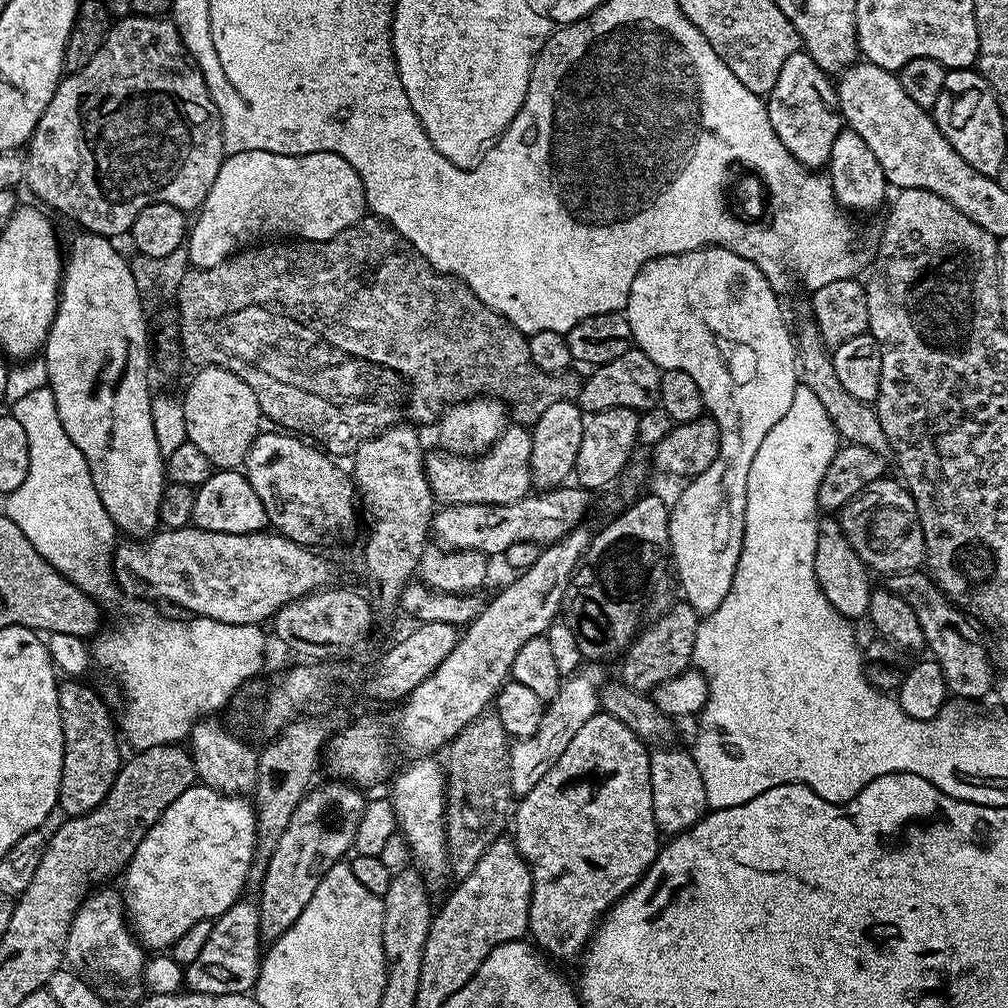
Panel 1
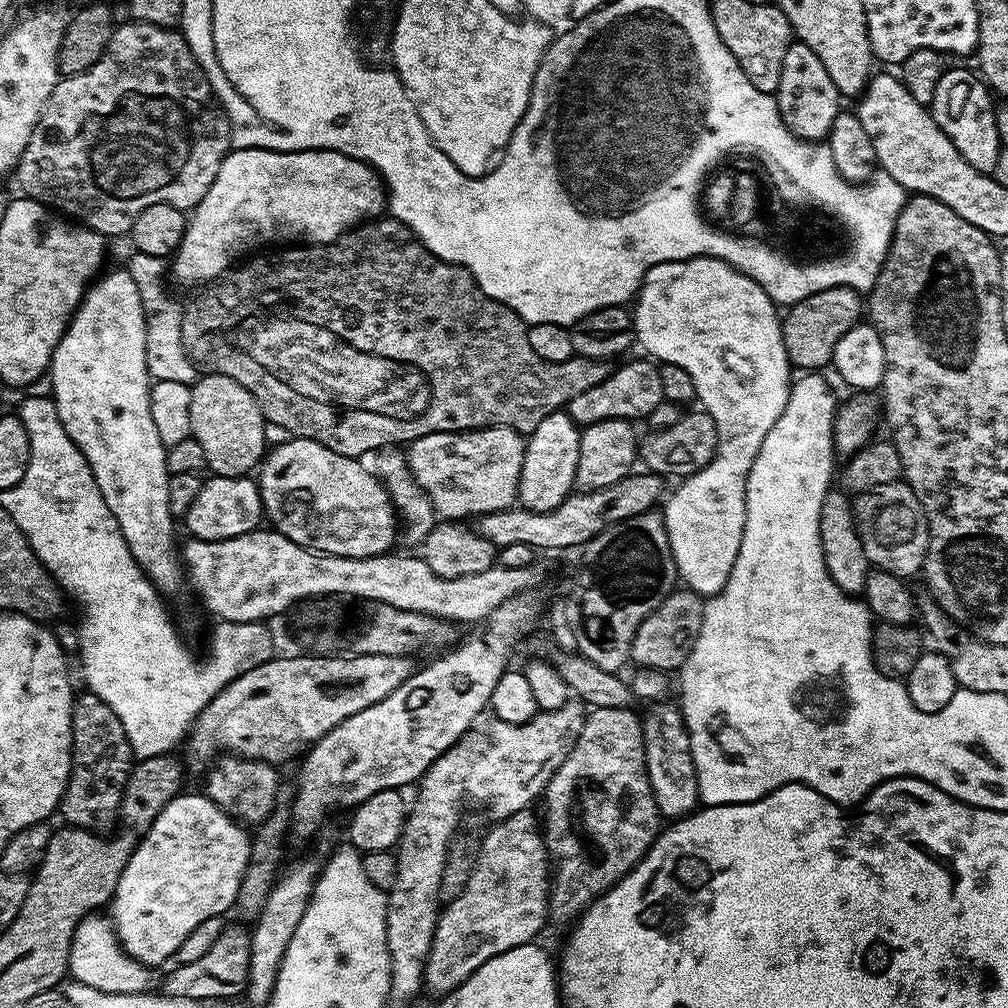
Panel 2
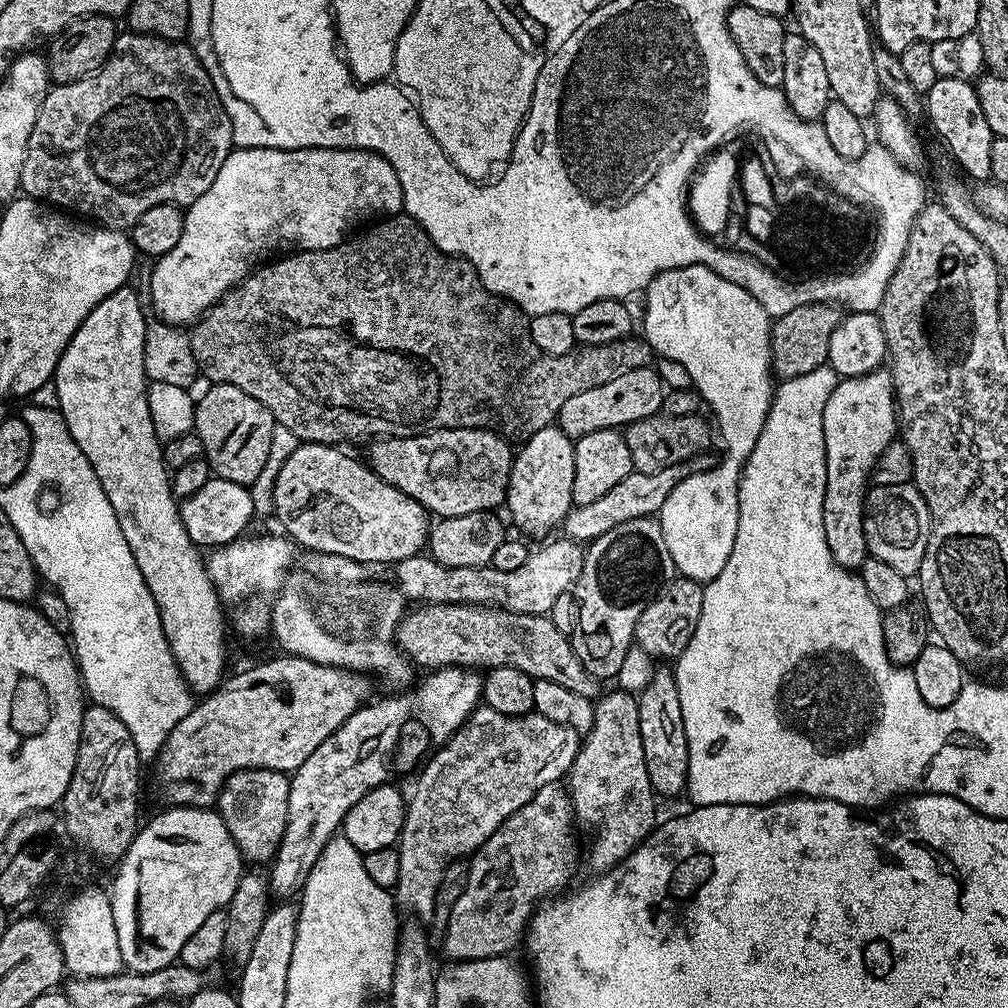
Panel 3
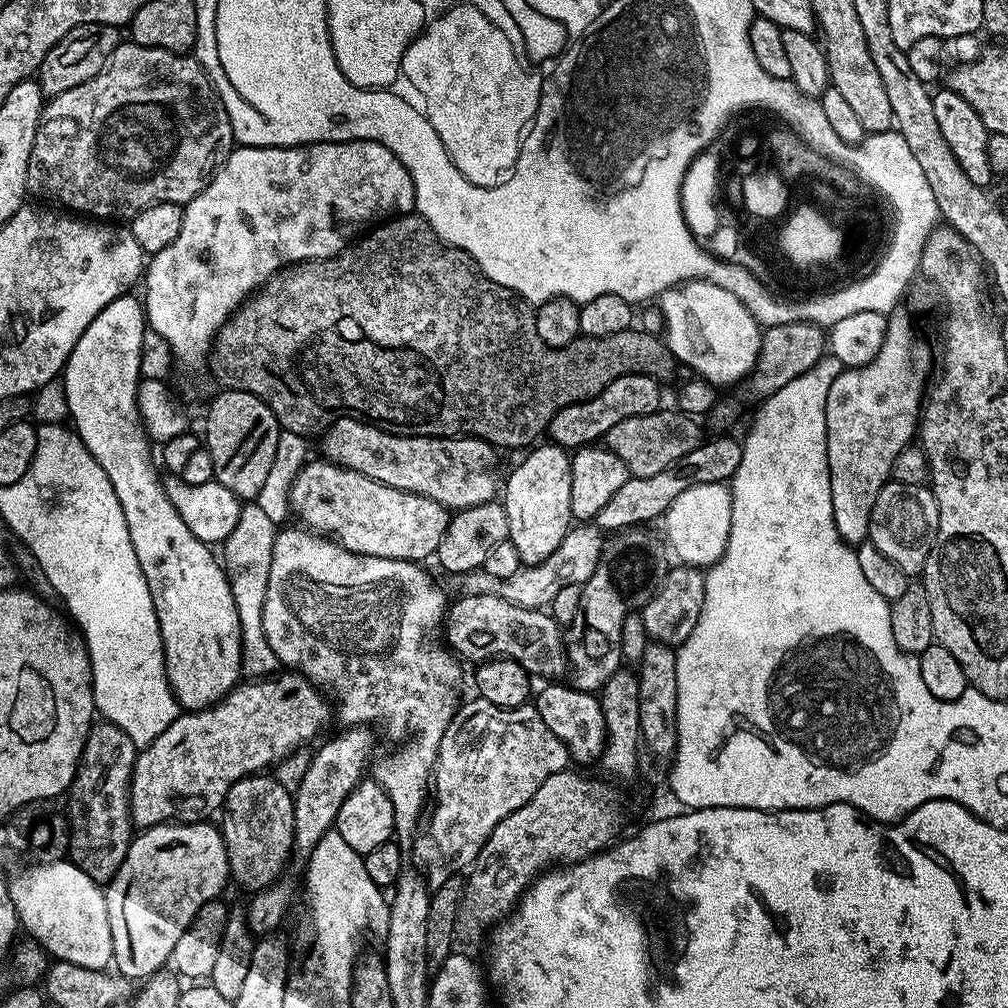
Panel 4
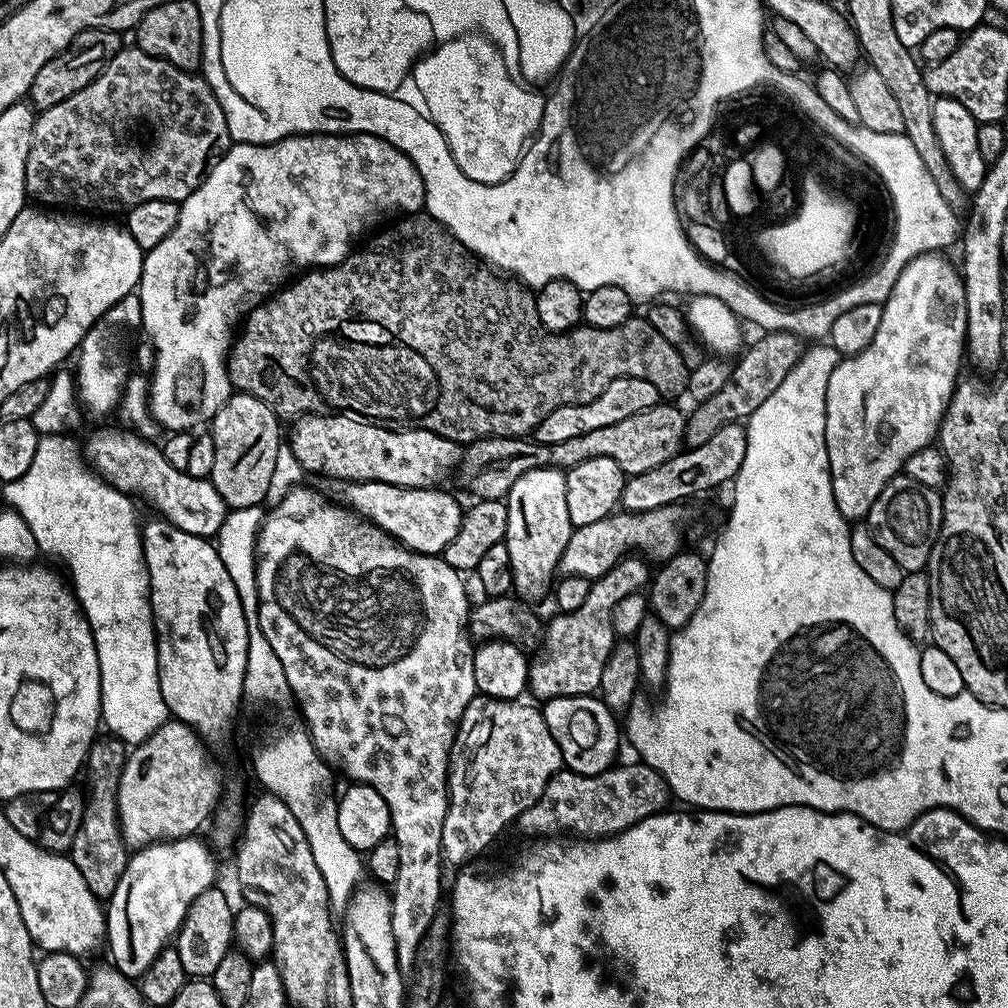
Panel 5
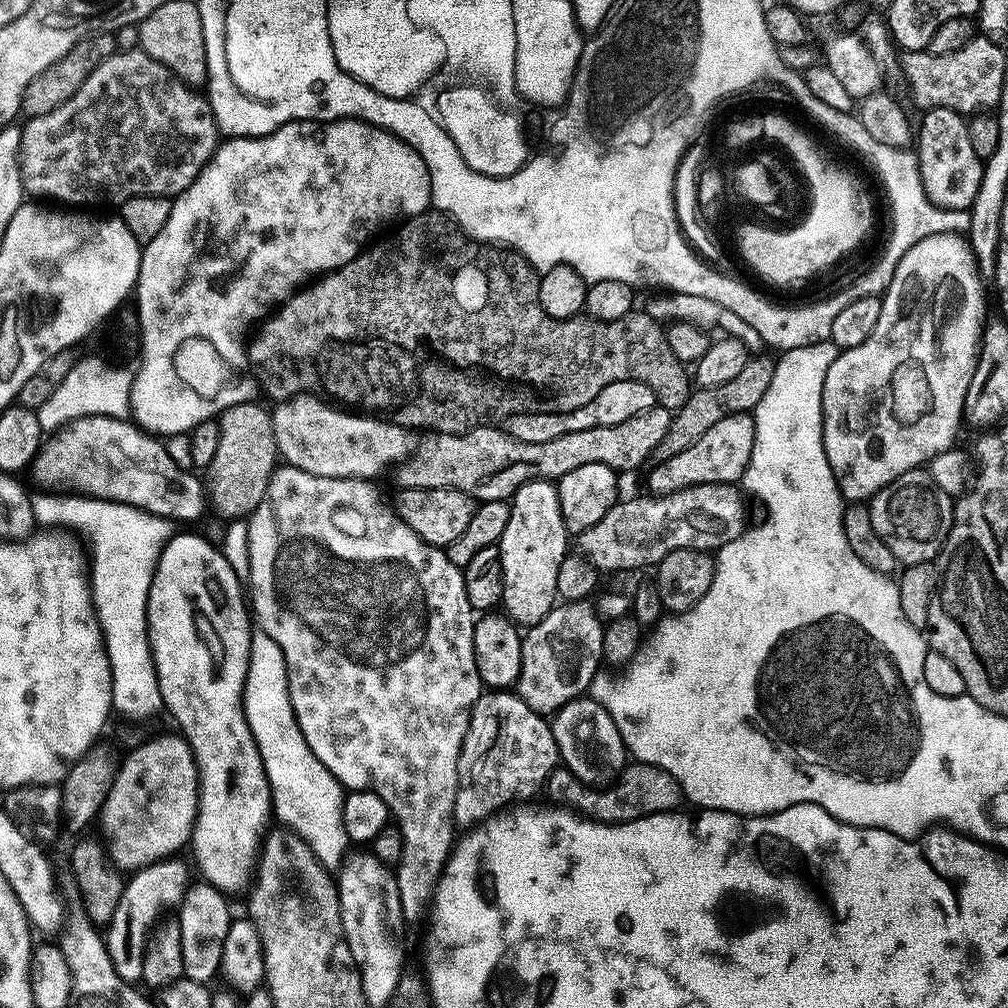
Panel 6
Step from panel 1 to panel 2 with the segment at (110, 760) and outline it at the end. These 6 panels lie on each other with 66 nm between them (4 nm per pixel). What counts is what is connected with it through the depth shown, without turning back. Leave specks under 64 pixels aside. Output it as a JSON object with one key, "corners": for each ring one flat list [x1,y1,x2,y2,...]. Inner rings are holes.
{"corners":[[81,692,81,696,79,693,72,701,72,773,58,812,64,815,63,823,73,828,108,830,120,815,120,803,124,801,124,787,132,773,134,757,126,730,122,730,122,722,118,722,118,714,92,692]]}

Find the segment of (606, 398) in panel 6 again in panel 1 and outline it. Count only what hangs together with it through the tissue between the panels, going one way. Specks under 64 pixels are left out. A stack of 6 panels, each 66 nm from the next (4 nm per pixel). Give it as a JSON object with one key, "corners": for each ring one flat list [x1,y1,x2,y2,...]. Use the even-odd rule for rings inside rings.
{"corners":[[633,346,622,358,614,358,614,362,595,365,587,377,583,377,580,390,574,399,580,405,581,412,591,414,615,408,633,408,638,413,647,408,657,407,660,403,661,368,652,361,645,352]]}

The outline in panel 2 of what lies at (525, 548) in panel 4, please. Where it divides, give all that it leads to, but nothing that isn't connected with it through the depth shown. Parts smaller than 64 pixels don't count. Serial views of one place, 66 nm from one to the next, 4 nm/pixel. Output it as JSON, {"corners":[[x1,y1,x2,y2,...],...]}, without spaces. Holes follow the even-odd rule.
{"corners":[[564,410,554,411,542,418,542,422,538,422,524,446,522,474,516,491,523,507,529,508,531,512,549,512,557,508,567,496,573,495,576,488,580,433,581,429]]}

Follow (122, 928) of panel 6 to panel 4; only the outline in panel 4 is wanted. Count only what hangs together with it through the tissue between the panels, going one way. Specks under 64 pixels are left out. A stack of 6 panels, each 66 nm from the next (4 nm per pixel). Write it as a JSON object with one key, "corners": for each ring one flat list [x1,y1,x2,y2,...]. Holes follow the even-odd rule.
{"corners":[[212,822,155,824,153,828,133,835,130,850,122,866,116,869,115,876,108,881,104,893,113,938,115,971,133,982,143,982,161,971,171,961,178,938,186,934,198,910,217,899,227,884,230,884,230,869,224,833,217,825,215,828]]}

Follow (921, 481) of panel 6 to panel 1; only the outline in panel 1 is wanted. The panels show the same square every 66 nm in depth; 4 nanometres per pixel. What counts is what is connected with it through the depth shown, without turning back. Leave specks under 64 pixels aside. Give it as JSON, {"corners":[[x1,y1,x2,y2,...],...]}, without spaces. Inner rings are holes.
{"corners":[[899,479,875,480,860,495,839,509,844,536,869,569,891,574,919,569,926,560,924,531,912,493]]}

